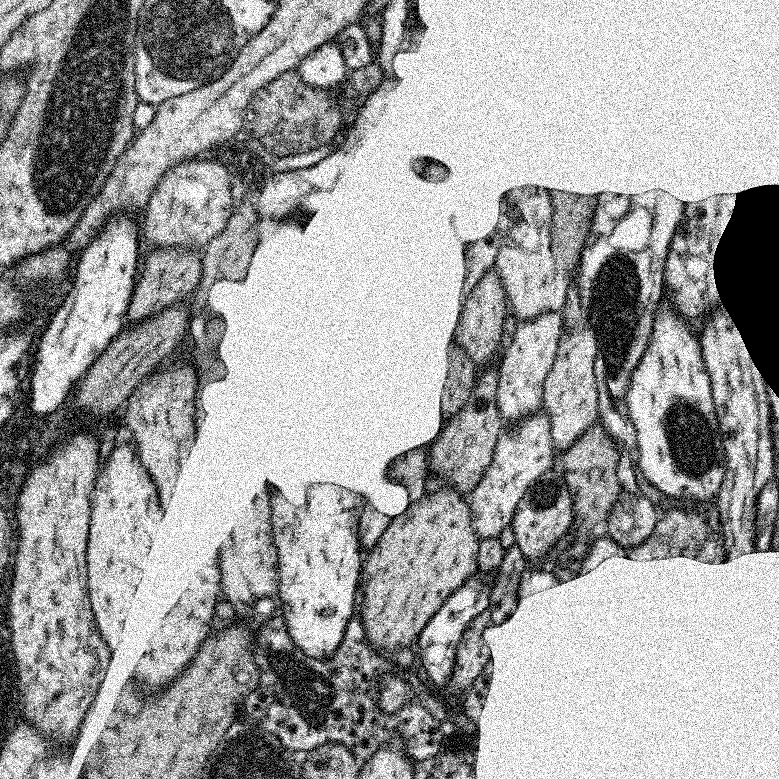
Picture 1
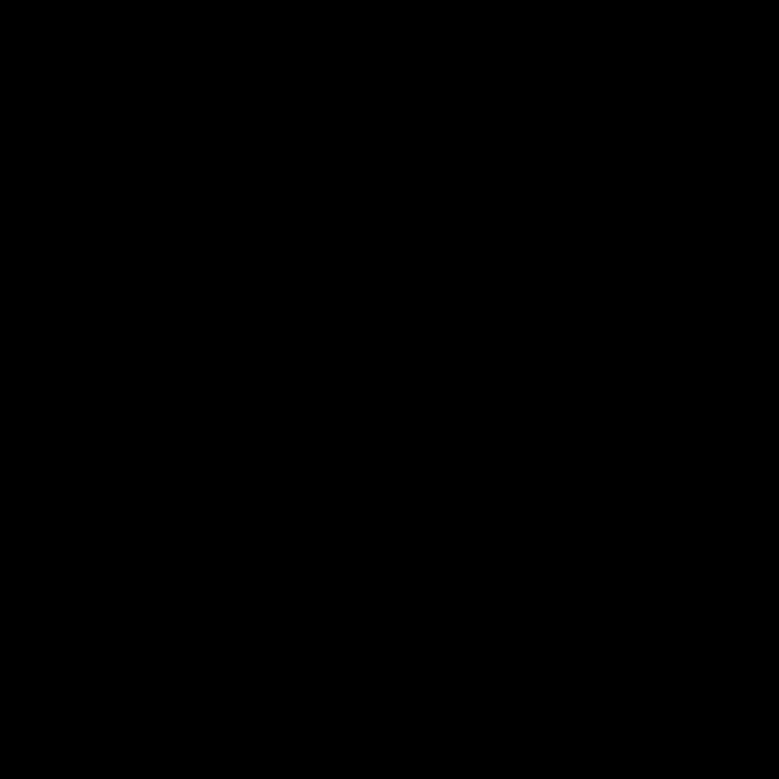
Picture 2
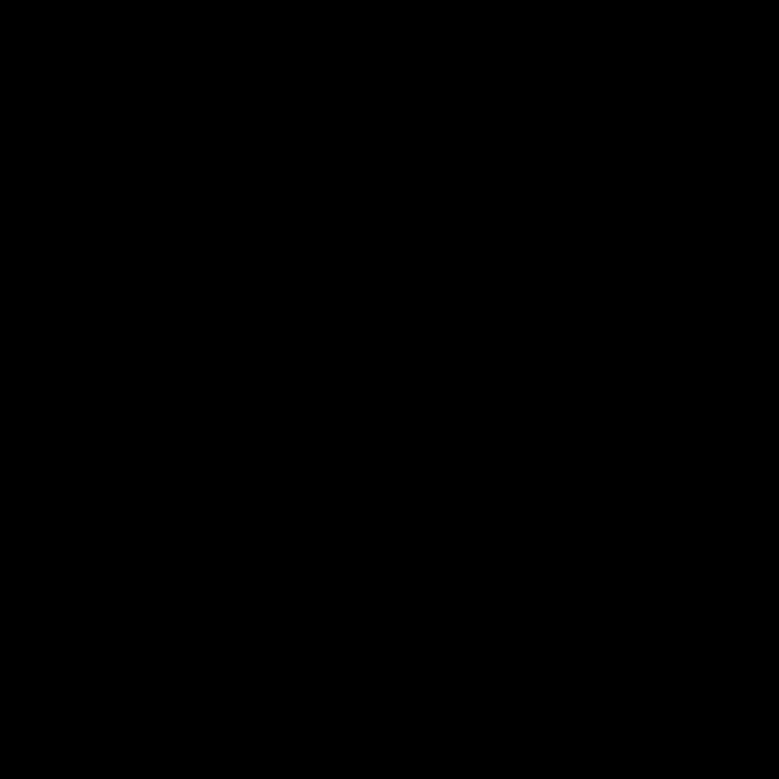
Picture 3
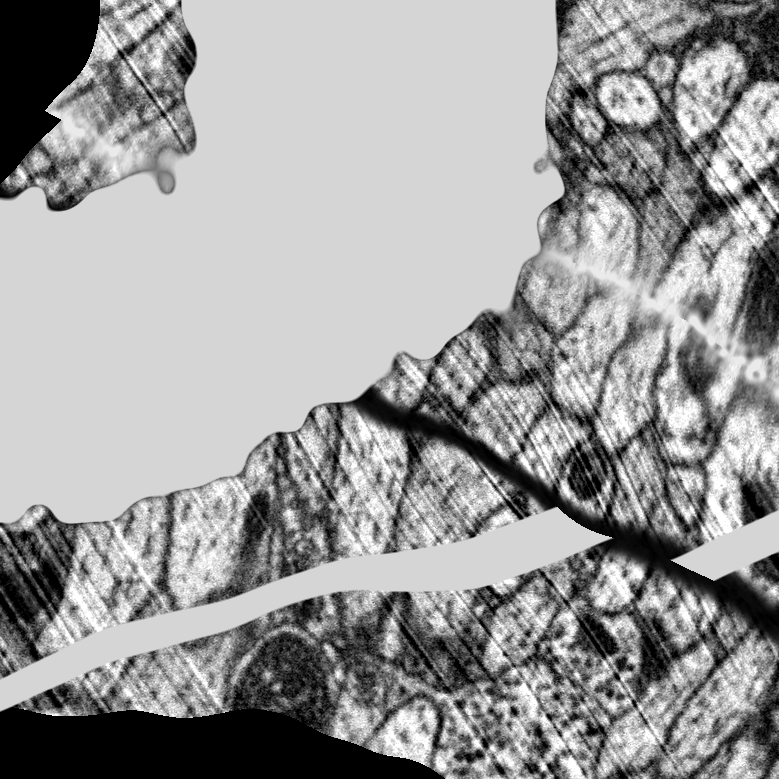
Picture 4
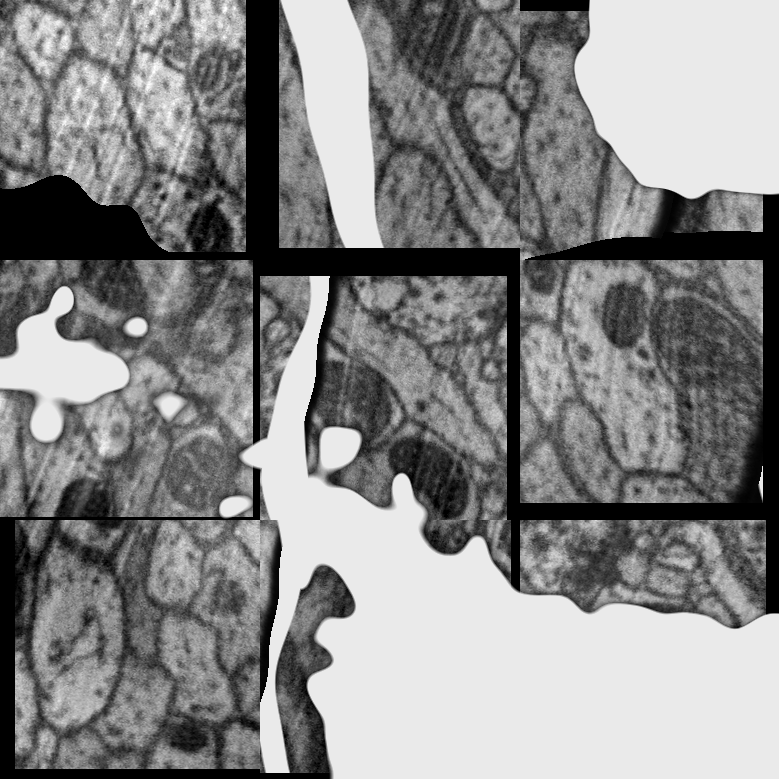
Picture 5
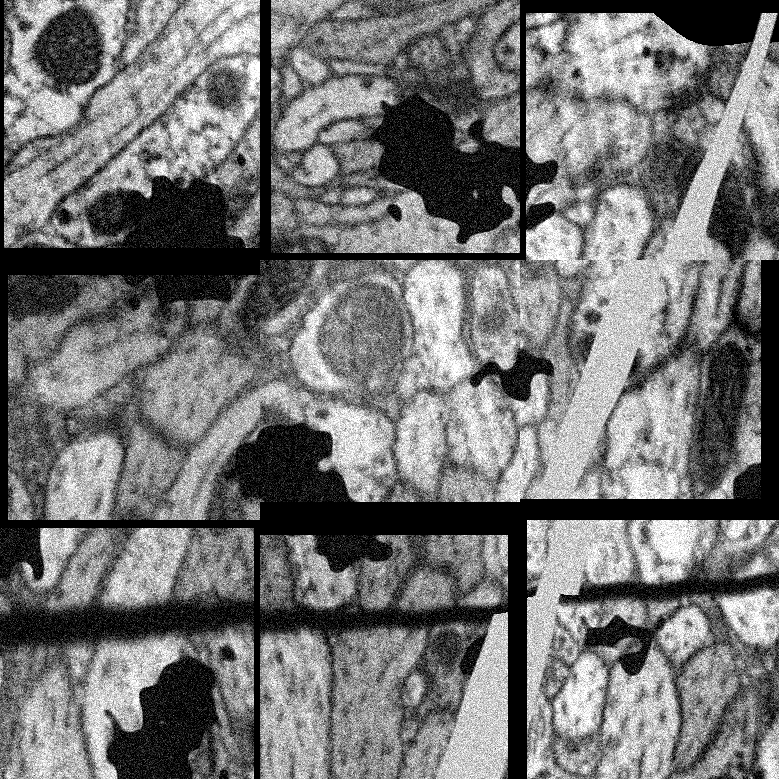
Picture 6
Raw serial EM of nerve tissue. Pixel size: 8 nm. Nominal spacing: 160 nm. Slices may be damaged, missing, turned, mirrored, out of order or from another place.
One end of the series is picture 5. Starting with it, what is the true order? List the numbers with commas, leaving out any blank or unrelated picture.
5, 6, 4, 1

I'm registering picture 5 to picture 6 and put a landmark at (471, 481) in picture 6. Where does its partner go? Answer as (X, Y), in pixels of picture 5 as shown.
(255, 626)

